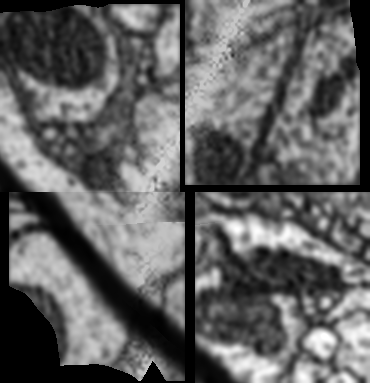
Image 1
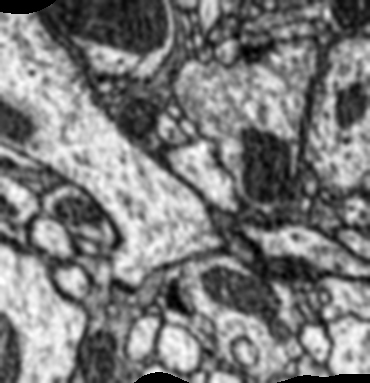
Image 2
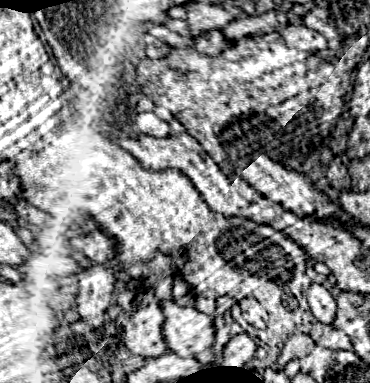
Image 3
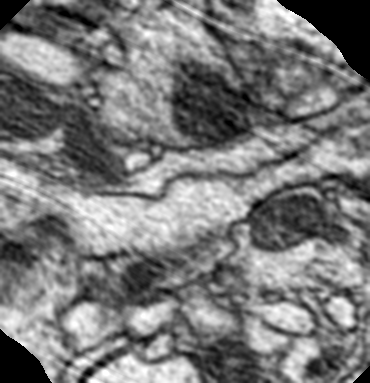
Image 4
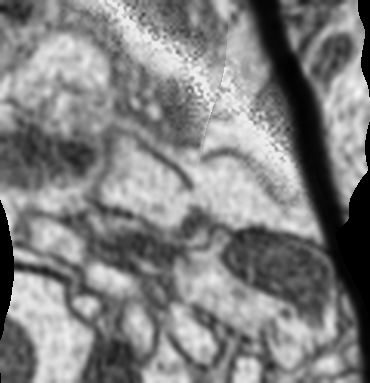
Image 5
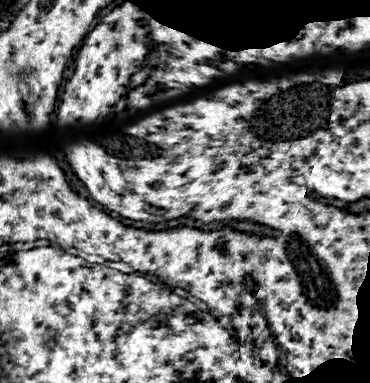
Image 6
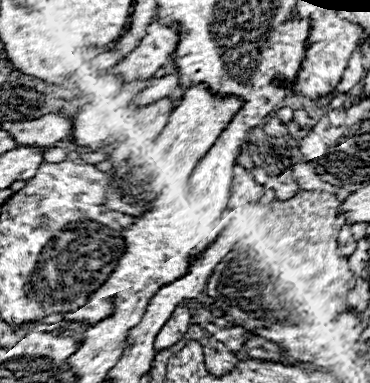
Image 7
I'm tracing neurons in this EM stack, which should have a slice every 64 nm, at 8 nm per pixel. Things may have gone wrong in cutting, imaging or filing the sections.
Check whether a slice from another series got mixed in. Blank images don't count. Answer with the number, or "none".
6

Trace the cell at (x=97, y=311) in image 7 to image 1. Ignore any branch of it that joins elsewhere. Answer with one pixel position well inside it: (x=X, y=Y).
(x=319, y=338)

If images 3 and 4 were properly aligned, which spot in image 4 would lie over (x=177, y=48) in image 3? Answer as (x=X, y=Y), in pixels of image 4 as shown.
(x=106, y=83)

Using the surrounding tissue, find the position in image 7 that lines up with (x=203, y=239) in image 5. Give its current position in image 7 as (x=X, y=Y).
(x=114, y=204)

